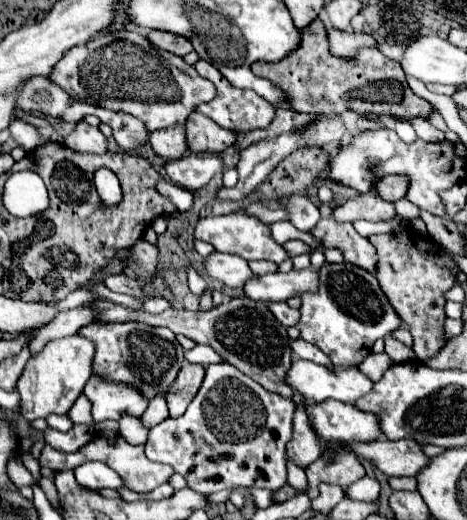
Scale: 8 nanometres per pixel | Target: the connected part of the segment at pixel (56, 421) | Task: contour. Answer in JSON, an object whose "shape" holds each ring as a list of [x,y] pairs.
{"shape":[[[47,416],[45,422],[47,422],[49,428],[59,430],[59,432],[67,432],[73,426],[73,422],[67,416]]]}

